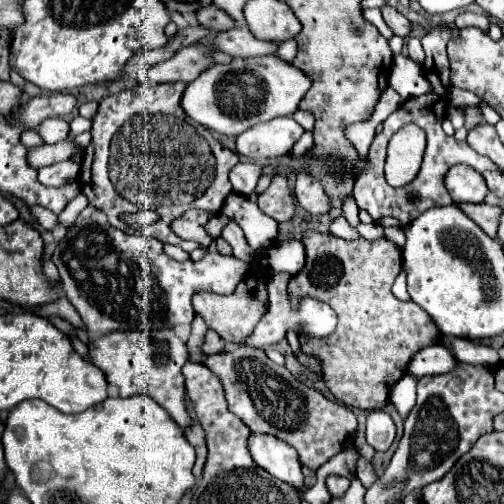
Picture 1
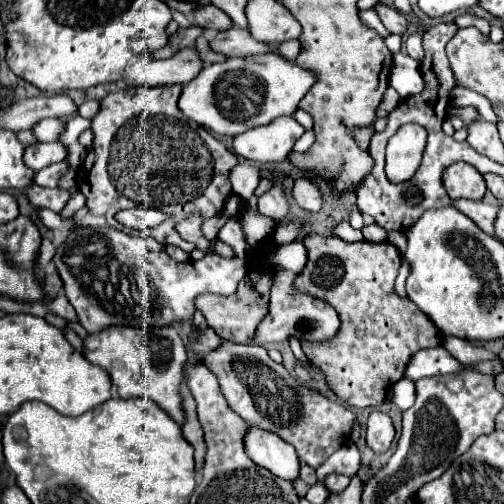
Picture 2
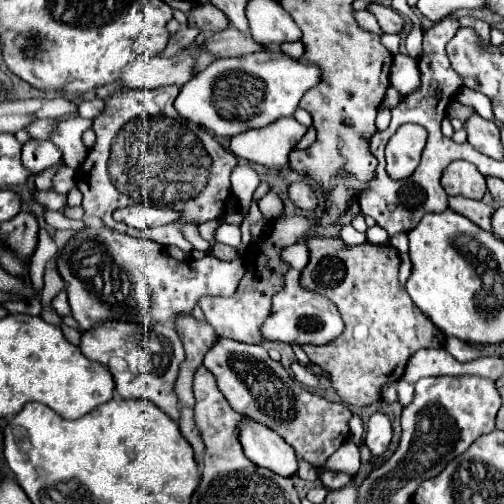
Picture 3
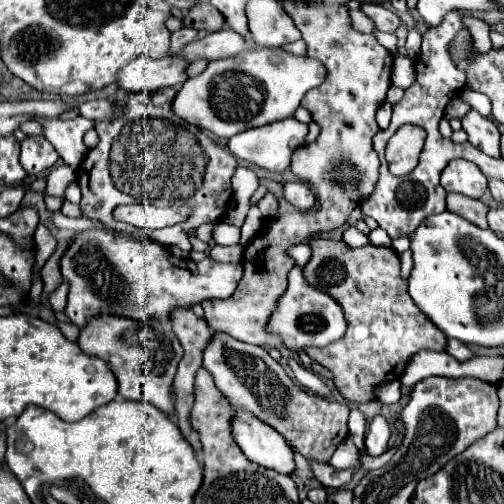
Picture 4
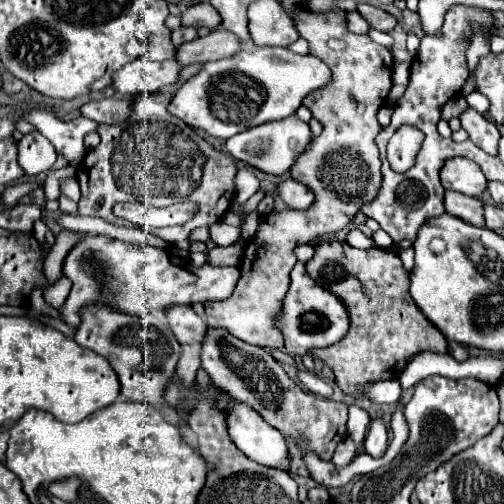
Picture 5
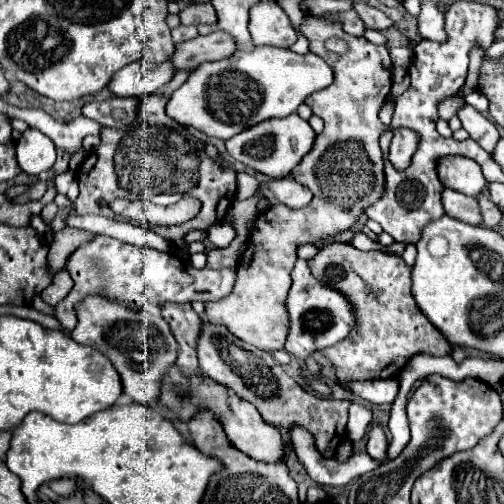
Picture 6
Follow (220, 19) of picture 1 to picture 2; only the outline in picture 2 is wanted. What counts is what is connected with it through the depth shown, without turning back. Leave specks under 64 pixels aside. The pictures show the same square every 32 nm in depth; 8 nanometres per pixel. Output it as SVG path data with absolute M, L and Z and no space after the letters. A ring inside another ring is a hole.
M206 4L204 8L196 8L192 22L202 30L214 30L214 32L228 30L232 26L232 20L212 4Z

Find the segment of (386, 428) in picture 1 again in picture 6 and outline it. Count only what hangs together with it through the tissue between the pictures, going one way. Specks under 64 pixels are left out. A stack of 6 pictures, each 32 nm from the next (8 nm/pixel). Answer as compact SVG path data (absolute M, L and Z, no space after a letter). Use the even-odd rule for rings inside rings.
M374 424L368 432L368 444L366 444L366 452L378 460L378 462L384 462L388 458L388 438L384 434L384 430Z

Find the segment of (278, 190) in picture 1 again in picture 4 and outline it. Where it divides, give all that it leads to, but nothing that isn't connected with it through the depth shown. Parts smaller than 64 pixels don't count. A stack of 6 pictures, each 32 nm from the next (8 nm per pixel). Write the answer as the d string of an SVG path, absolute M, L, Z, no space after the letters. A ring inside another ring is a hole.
M269 192L258 202L257 206L263 218L271 218L275 216L278 211L278 202L276 202L276 198L272 196L272 193Z

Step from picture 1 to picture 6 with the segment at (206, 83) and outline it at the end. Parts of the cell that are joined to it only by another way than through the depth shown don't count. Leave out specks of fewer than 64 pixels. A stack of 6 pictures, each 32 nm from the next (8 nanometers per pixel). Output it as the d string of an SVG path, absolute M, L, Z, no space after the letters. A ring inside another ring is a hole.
M254 46L252 50L236 50L230 58L198 66L170 96L166 112L178 124L192 126L210 138L228 140L258 122L296 112L312 92L330 86L332 80L332 68L312 52L300 56L284 48Z

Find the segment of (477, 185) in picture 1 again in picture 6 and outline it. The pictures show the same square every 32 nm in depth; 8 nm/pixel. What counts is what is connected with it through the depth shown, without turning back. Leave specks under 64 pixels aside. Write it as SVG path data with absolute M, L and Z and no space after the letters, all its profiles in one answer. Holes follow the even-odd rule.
M444 156L436 164L436 172L444 188L452 188L468 196L476 196L486 184L480 166L474 160L462 156Z

